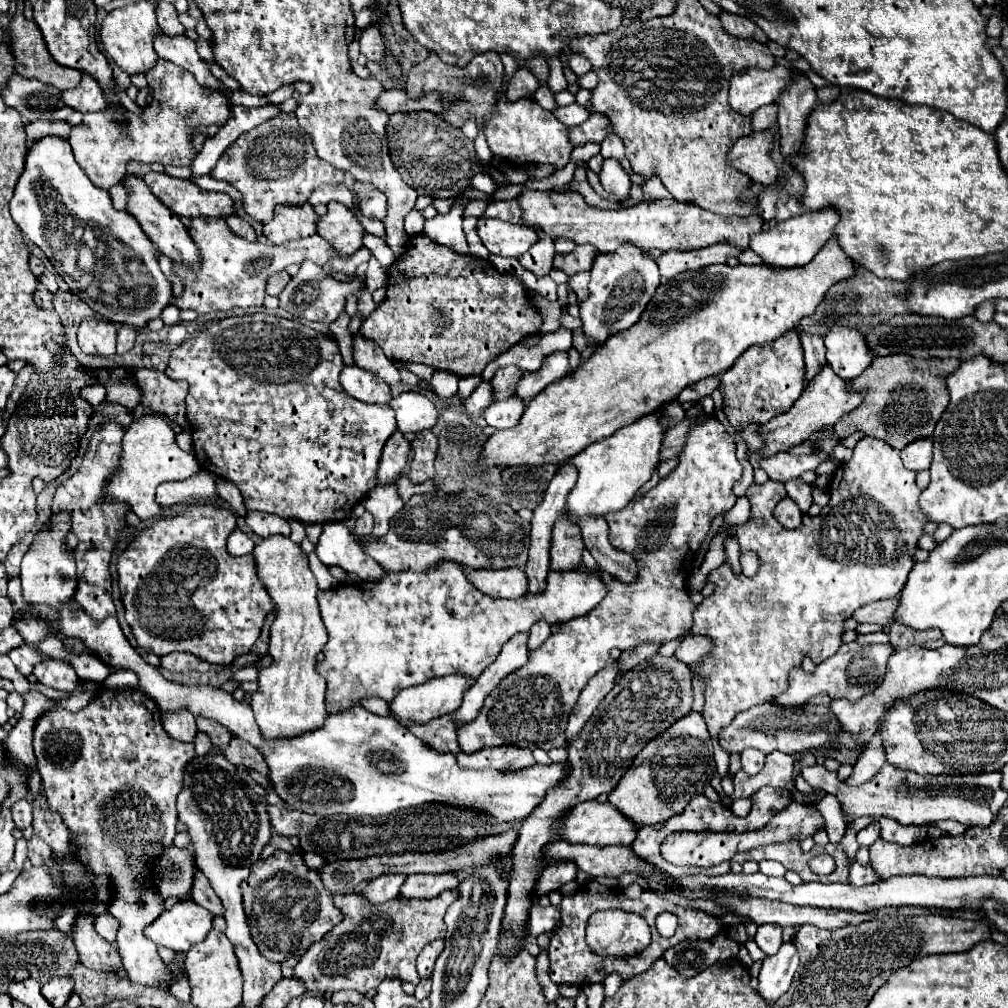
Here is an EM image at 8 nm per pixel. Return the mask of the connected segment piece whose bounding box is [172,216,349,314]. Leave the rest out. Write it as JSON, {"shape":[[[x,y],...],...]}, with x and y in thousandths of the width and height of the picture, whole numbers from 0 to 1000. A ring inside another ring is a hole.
{"shape":[[[190,216],[187,224],[187,232],[190,234],[192,242],[196,244],[200,264],[196,270],[190,270],[187,264],[183,266],[181,262],[173,260],[171,268],[175,274],[181,278],[181,292],[173,298],[173,302],[179,308],[194,308],[196,312],[206,312],[206,310],[218,310],[218,308],[228,308],[228,306],[248,306],[248,304],[260,304],[264,296],[264,278],[280,270],[286,262],[294,262],[300,258],[310,258],[315,264],[323,264],[327,256],[337,255],[345,257],[346,254],[337,253],[323,242],[315,232],[306,240],[304,238],[294,238],[294,240],[282,240],[278,244],[266,242],[266,240],[246,240],[234,232],[228,230],[224,224],[224,218],[204,218],[204,216]],[[250,264],[252,270],[246,270],[244,266]]]}

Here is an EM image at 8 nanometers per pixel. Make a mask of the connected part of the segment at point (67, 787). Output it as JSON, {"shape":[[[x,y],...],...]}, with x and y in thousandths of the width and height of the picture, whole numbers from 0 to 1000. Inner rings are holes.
{"shape":[[[125,683],[103,685],[101,690],[87,702],[81,702],[81,706],[63,706],[62,702],[58,702],[58,706],[46,706],[34,722],[34,748],[48,798],[56,806],[62,806],[69,827],[77,835],[77,845],[85,849],[87,857],[93,857],[95,867],[107,865],[113,871],[113,893],[109,895],[107,905],[119,913],[115,935],[127,971],[143,978],[168,976],[169,962],[159,952],[155,937],[143,929],[143,921],[161,907],[163,893],[149,875],[139,873],[139,869],[147,867],[139,857],[147,857],[151,849],[161,847],[173,833],[177,815],[175,790],[181,782],[181,762],[194,750],[192,738],[169,732],[161,722],[157,700],[135,683]]]}

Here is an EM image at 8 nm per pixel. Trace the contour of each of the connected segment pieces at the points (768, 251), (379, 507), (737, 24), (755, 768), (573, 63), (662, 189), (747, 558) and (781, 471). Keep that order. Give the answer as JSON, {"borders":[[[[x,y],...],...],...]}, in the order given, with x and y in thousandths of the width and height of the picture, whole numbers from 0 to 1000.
{"borders":[[[[817,206],[815,210],[802,208],[796,214],[772,220],[766,226],[760,226],[752,232],[746,232],[744,234],[744,248],[748,248],[756,256],[756,262],[760,262],[766,268],[798,264],[800,260],[804,260],[810,254],[812,246],[815,246],[815,242],[819,242],[819,238],[825,234],[831,218],[833,218],[833,214],[831,214],[831,210],[827,210],[827,206]]],[[[393,478],[391,480],[383,480],[383,484],[371,484],[359,496],[359,500],[371,512],[371,524],[367,528],[367,534],[381,532],[385,528],[385,524],[387,524],[385,520],[387,520],[389,512],[401,502],[399,494],[395,492]]],[[[714,12],[712,18],[714,18],[714,22],[716,22],[716,26],[720,28],[722,34],[726,34],[726,36],[730,36],[730,38],[744,38],[744,40],[762,44],[758,32],[756,32],[752,26],[748,26],[746,20],[740,20],[740,18],[736,18],[736,16],[728,16],[728,14],[724,14],[724,12]]],[[[740,744],[740,746],[736,746],[736,764],[740,766],[740,768],[752,768],[754,764],[756,764],[756,760],[758,760],[758,748],[756,746],[752,746],[752,744]]],[[[565,54],[565,67],[567,67],[573,75],[577,75],[577,73],[581,73],[581,71],[587,69],[587,67],[585,67],[585,62],[583,62],[579,56],[571,56],[571,54]]],[[[647,176],[636,183],[638,189],[642,193],[657,196],[668,196],[654,177]]],[[[738,548],[734,552],[734,560],[736,560],[738,571],[746,573],[752,567],[752,552],[750,552],[750,548]]],[[[772,448],[764,454],[754,456],[754,464],[762,470],[762,474],[772,478],[782,478],[784,474],[792,474],[800,466],[810,466],[819,454],[812,452],[788,452],[784,448]]]]}

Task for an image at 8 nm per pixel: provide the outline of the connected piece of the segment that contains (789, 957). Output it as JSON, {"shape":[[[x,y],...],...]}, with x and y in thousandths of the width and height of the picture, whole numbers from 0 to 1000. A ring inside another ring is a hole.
{"shape":[[[778,935],[772,946],[758,950],[756,962],[752,968],[752,986],[768,996],[786,976],[786,968],[792,960],[792,944],[786,935]]]}

